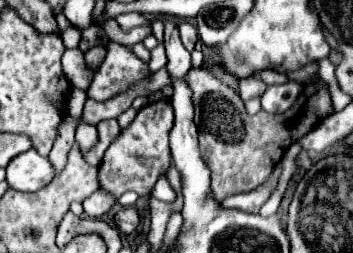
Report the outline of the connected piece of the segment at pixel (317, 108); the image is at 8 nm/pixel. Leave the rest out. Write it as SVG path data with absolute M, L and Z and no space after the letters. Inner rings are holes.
M194 68L188 72L188 86L194 92L194 122L200 132L200 154L212 172L210 192L216 202L226 196L258 188L270 176L288 146L308 134L312 124L316 124L322 116L332 114L328 90L320 80L306 84L296 106L292 106L286 114L264 114L262 110L256 116L248 116L238 92L224 86L208 70Z

